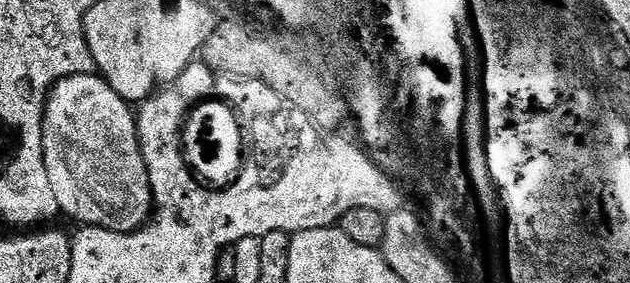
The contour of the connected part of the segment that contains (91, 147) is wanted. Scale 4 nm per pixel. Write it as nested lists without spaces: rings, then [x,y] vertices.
[[[85,72],[52,85],[44,108],[44,123],[40,125],[40,152],[44,155],[50,192],[61,215],[69,214],[80,222],[76,224],[97,226],[119,234],[137,230],[148,221],[153,207],[152,186],[148,183],[147,166],[137,142],[134,110],[103,78]]]

